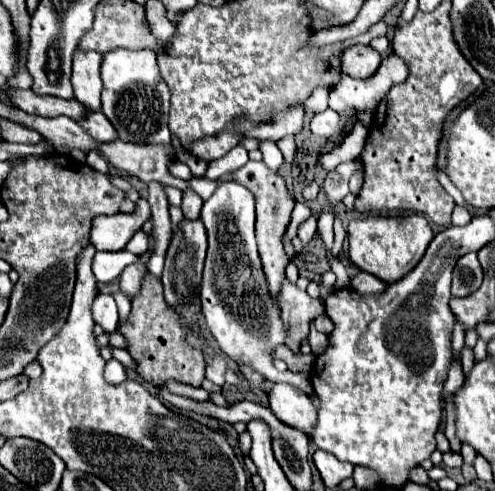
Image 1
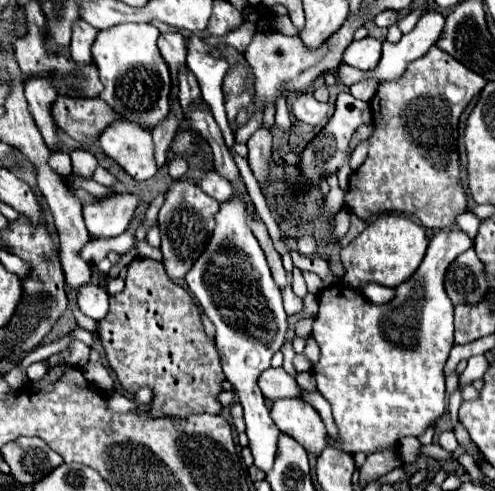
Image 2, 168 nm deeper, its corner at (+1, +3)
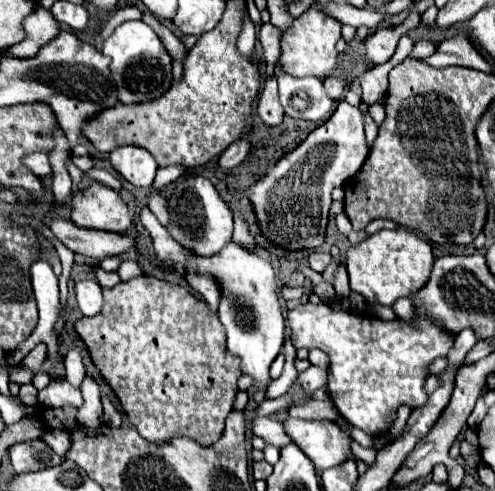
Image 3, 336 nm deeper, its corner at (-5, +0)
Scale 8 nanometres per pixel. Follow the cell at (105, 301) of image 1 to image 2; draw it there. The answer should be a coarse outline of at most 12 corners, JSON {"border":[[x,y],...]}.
{"border":[[98,285],[78,289],[78,307],[100,321],[108,315],[110,295]]}

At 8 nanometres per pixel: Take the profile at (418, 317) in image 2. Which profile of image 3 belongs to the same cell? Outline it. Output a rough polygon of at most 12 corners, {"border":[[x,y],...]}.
{"border":[[288,310],[294,348],[330,356],[330,398],[370,436],[426,404],[426,366],[454,336],[356,318]]}

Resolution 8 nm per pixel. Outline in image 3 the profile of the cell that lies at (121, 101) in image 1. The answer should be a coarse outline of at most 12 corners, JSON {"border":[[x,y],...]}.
{"border":[[142,20],[104,42],[124,104],[172,84],[172,58]]}

